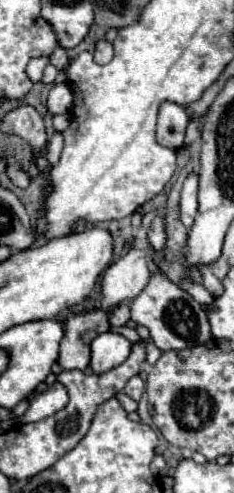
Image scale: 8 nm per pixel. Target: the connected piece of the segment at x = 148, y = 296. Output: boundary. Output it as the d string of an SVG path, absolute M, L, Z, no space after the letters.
M163 272L151 274L149 286L131 302L131 318L139 324L145 326L151 334L153 344L161 350L185 350L193 346L207 344L213 340L211 334L211 324L207 318L207 312L201 308L199 302L193 300L193 296L179 286L175 286Z

